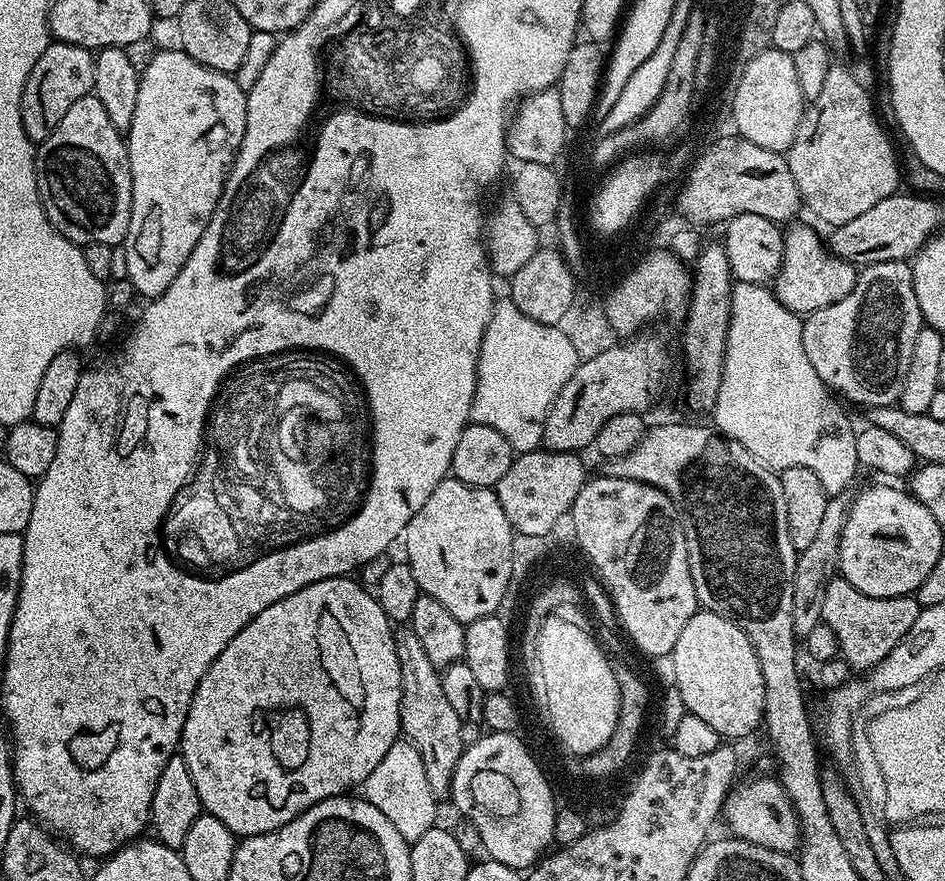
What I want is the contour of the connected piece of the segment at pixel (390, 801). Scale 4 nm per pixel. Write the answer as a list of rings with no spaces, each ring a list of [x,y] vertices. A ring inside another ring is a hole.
[[[398,739],[394,746],[390,746],[390,750],[386,750],[386,758],[382,758],[382,762],[378,762],[378,766],[374,766],[374,770],[370,770],[370,774],[364,779],[362,796],[378,806],[382,814],[386,814],[394,830],[398,830],[398,834],[402,834],[406,841],[422,838],[426,830],[437,827],[438,802],[434,794],[430,794],[430,785],[426,783],[426,766],[409,740]]]

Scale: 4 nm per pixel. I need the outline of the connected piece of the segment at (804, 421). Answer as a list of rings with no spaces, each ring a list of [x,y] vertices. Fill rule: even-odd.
[[[736,280],[732,286],[732,305],[730,306],[730,322],[728,323],[728,337],[726,338],[726,354],[724,355],[724,369],[722,370],[722,386],[718,386],[718,402],[714,409],[715,427],[723,432],[729,440],[738,442],[742,446],[746,446],[746,450],[750,450],[750,454],[754,454],[754,458],[758,458],[758,462],[762,462],[765,468],[772,469],[773,472],[779,474],[785,472],[787,468],[794,466],[806,466],[810,470],[814,470],[814,474],[818,474],[818,482],[822,482],[822,486],[828,491],[829,497],[837,496],[840,493],[849,491],[852,479],[855,478],[856,472],[860,468],[858,462],[858,450],[856,449],[857,429],[852,428],[852,420],[836,405],[837,399],[830,393],[830,390],[822,382],[822,378],[818,378],[814,366],[810,366],[810,358],[806,358],[806,349],[802,346],[802,330],[804,329],[803,319],[797,313],[791,312],[786,306],[782,306],[782,302],[778,302],[775,291],[771,287],[763,284],[755,284],[754,282],[742,282]]]

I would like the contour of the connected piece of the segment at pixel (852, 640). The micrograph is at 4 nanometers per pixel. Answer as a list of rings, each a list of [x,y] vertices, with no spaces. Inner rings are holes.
[[[833,578],[826,586],[821,618],[838,637],[842,660],[850,667],[857,668],[857,673],[863,674],[878,667],[890,654],[890,650],[894,650],[894,646],[906,638],[910,626],[918,622],[920,609],[915,595],[874,598],[870,594],[862,594],[862,590],[850,586],[850,582],[843,578]]]

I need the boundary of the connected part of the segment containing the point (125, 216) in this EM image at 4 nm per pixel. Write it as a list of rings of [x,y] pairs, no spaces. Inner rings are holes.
[[[83,96],[78,98],[78,102],[74,102],[74,106],[70,106],[70,110],[66,110],[62,122],[58,122],[58,126],[50,134],[50,138],[39,141],[36,148],[36,181],[38,182],[38,194],[42,206],[46,210],[46,218],[50,218],[53,226],[60,231],[66,239],[72,241],[77,246],[85,244],[93,244],[94,242],[102,242],[103,244],[111,244],[113,246],[123,245],[128,227],[130,226],[130,214],[132,213],[132,171],[130,170],[130,158],[128,157],[128,145],[125,137],[116,129],[114,122],[110,122],[109,115],[102,107],[102,102],[96,96]]]

